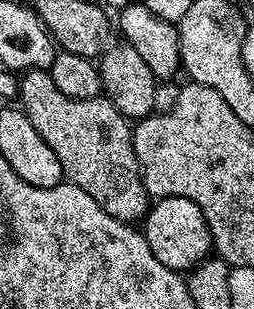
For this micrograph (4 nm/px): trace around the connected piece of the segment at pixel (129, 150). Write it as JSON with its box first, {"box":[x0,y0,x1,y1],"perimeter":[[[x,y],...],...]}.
{"box":[17,68,152,222],"perimeter":[[[31,68],[21,77],[17,99],[36,134],[52,146],[52,154],[56,154],[62,175],[69,183],[80,186],[84,194],[92,194],[92,198],[96,198],[96,206],[112,214],[112,218],[138,222],[145,217],[152,198],[146,193],[142,181],[132,124],[119,114],[109,98],[68,98],[68,94],[60,94],[60,90],[56,90],[49,71]]]}

